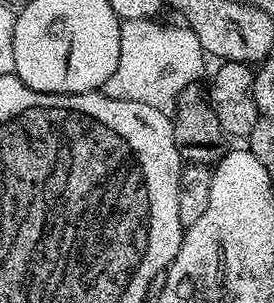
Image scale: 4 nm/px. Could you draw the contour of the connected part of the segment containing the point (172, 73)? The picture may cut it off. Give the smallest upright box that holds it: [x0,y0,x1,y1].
[104,18,208,113]

